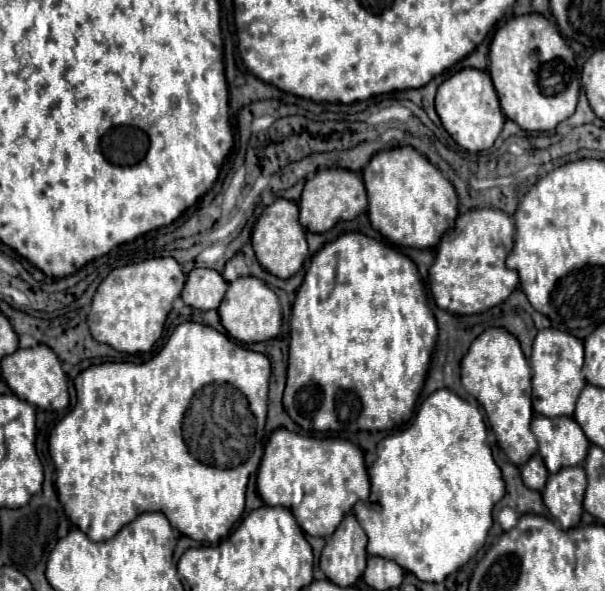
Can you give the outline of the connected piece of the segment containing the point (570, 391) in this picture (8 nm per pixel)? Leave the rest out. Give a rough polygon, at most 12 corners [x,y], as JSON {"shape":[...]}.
{"shape":[[537,332],[533,410],[571,416],[585,388],[583,342]]}

